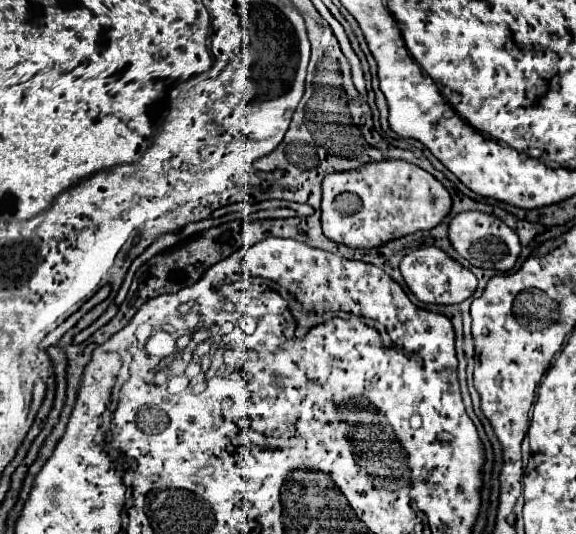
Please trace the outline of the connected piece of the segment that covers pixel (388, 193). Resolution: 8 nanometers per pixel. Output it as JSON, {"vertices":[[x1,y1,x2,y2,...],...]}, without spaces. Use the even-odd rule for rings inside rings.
{"vertices":[[384,160,366,168,330,174,322,182,322,230,324,234,346,246,374,248,392,238,406,236,416,230,438,226,452,208,450,192,426,170,402,160],[348,192,356,206,336,204,336,196],[354,192,354,194,350,194]]}

